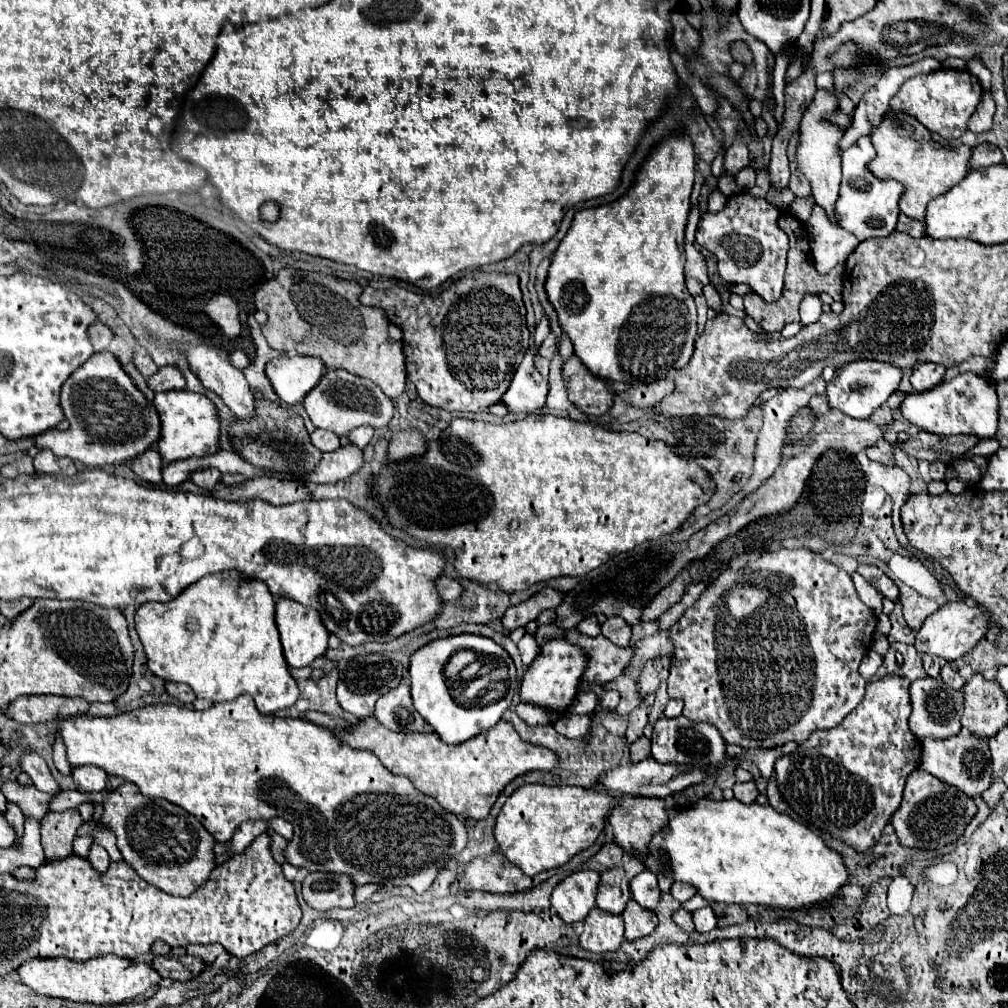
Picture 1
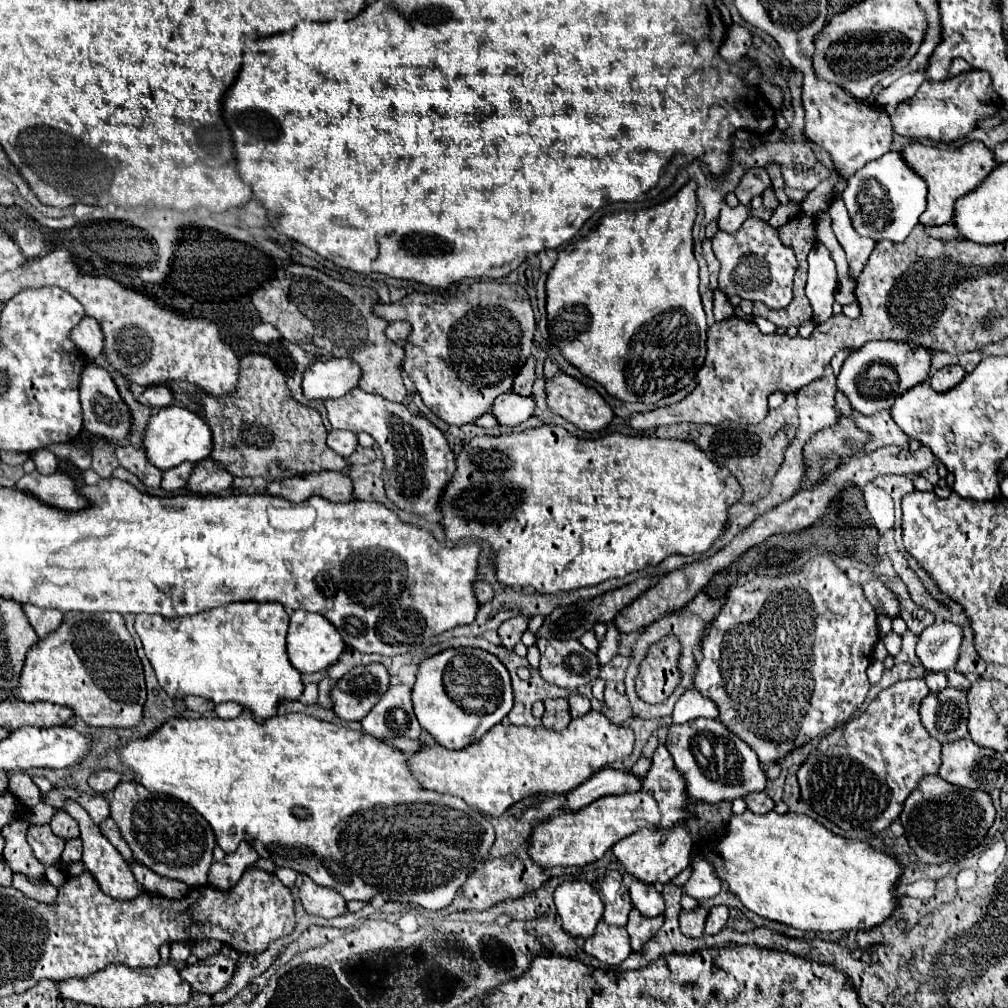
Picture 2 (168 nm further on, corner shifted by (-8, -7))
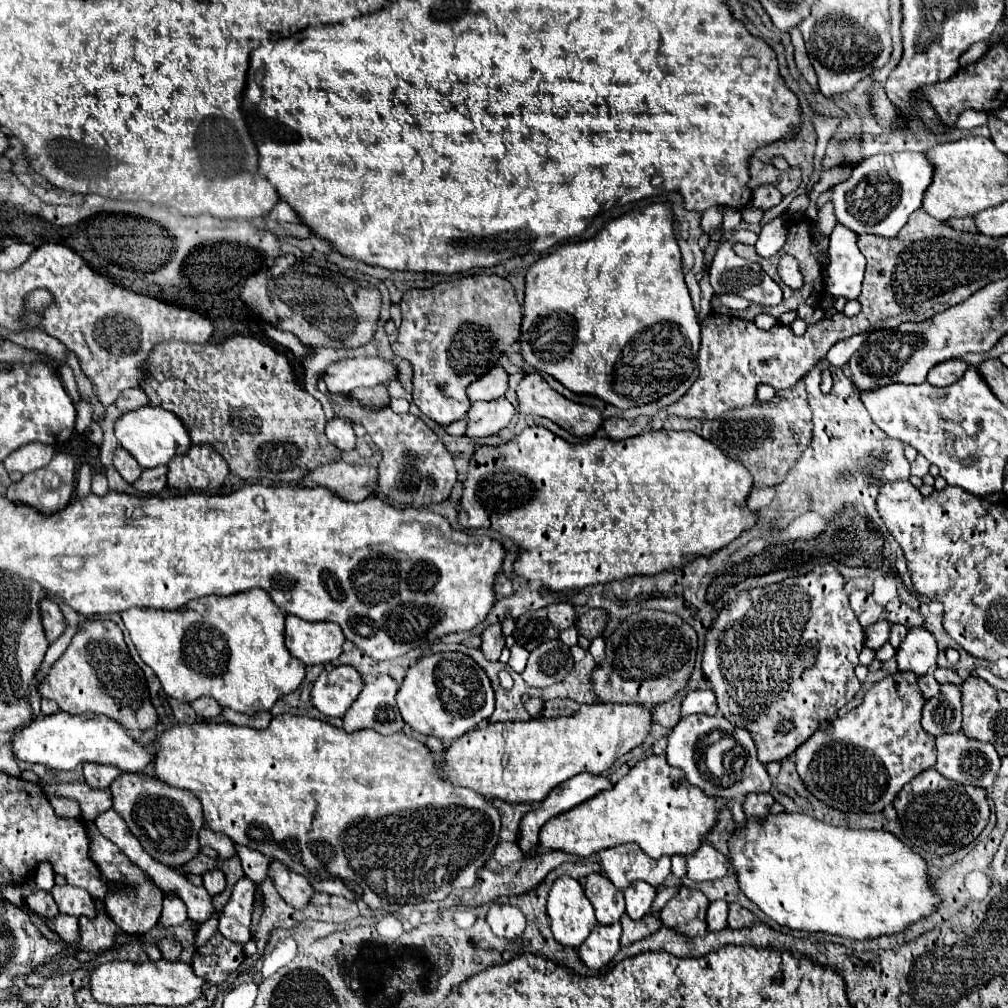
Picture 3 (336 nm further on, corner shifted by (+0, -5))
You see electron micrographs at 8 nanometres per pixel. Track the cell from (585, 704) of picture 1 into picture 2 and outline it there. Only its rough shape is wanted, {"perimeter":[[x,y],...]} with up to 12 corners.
{"perimeter":[[573,694],[569,700],[571,718],[585,716],[591,704],[585,696]]}

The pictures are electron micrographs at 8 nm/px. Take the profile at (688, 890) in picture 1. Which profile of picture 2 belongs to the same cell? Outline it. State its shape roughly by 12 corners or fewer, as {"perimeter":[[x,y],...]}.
{"perimeter":[[691,852],[691,878],[685,894],[705,900],[721,890],[707,860]]}

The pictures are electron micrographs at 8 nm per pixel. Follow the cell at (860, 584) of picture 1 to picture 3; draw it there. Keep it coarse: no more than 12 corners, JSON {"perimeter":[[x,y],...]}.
{"perimeter":[[889,622],[865,630],[865,646],[873,650],[889,640]]}

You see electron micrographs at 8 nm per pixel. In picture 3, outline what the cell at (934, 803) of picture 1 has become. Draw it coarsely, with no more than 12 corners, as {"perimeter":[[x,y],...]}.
{"perimeter":[[923,770],[897,794],[915,850],[947,856],[989,822],[983,788]]}

